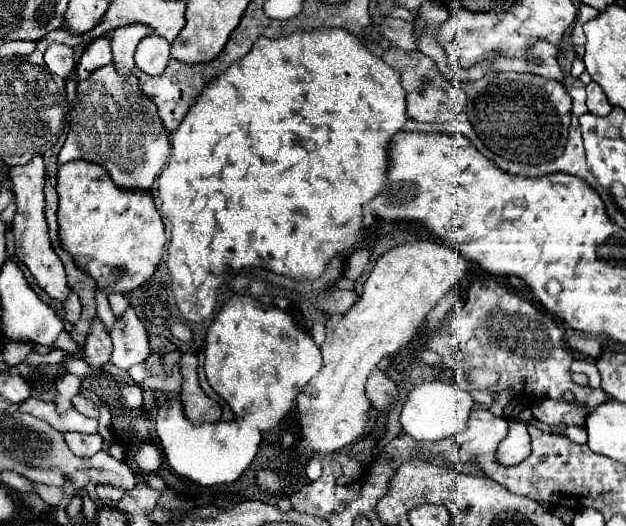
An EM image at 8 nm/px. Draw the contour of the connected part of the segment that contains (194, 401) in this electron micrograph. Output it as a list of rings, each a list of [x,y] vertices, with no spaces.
[[[184,353],[182,361],[180,361],[180,367],[182,367],[182,377],[184,377],[180,395],[182,395],[188,417],[196,423],[210,421],[210,419],[220,419],[222,417],[220,405],[216,401],[208,399],[208,395],[198,385],[198,373],[196,373],[198,359],[196,359],[196,355]]]

